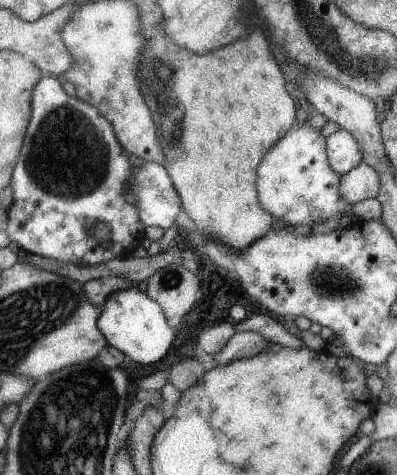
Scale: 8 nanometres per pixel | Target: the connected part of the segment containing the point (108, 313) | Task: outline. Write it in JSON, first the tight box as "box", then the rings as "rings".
{"box":[96,285,174,366],"rings":[[[138,285],[116,291],[107,296],[100,308],[96,324],[107,339],[107,344],[142,366],[154,364],[164,358],[174,340],[173,328],[166,324],[162,307],[155,299],[148,298],[143,287]]]}

